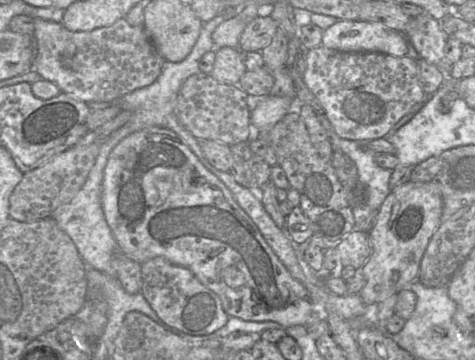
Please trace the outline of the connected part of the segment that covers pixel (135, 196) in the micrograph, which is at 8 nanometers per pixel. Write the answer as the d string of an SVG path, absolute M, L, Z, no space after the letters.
M150 127L121 140L108 157L101 202L106 222L120 251L140 264L154 257L163 257L189 269L204 286L219 296L229 317L273 321L286 329L304 326L314 312L314 304L305 286L280 261L227 186L205 168L174 131Z

